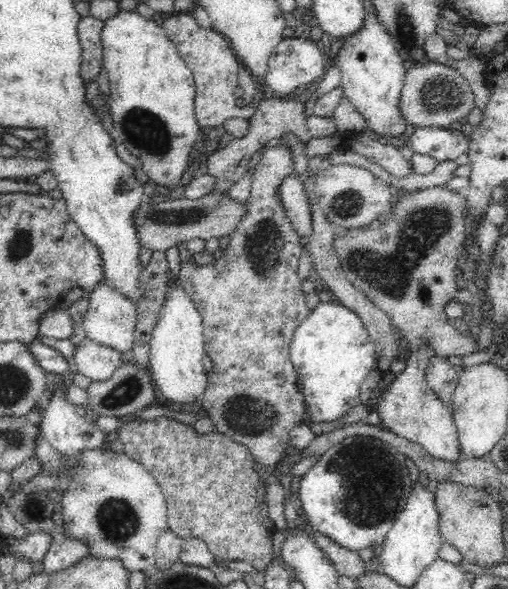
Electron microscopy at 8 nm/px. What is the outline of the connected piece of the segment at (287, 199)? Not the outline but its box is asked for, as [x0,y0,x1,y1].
[278,175,312,237]

